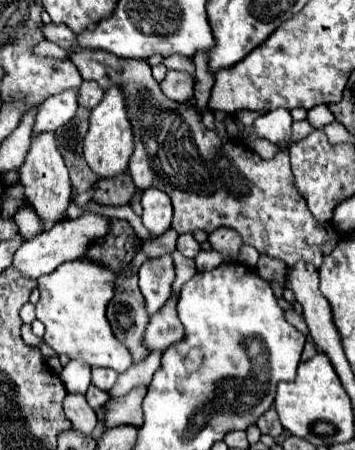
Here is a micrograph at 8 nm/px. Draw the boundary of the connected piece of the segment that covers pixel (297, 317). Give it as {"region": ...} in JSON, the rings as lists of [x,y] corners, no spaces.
{"region":[[[289,309],[289,311],[285,313],[285,317],[287,317],[287,321],[289,321],[297,331],[301,331],[303,335],[309,335],[309,329],[307,329],[305,319],[303,319],[303,315],[301,315],[301,313],[297,313],[295,309]]]}

